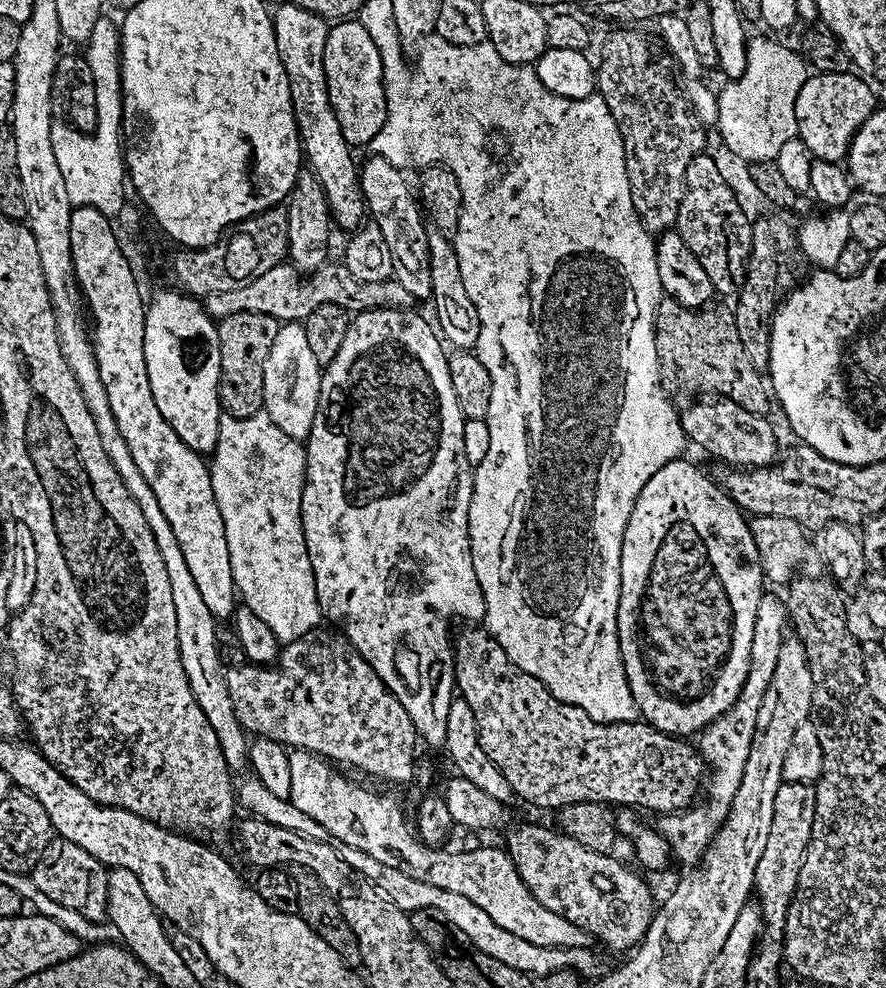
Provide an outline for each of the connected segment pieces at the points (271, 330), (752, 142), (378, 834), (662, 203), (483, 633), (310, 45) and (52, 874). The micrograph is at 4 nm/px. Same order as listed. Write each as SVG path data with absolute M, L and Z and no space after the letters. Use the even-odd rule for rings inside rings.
M230 314L216 325L218 330L218 354L220 355L220 381L218 398L220 411L225 416L241 420L257 416L264 411L264 367L266 354L274 346L281 321L270 318L270 314Z
M771 35L752 36L748 41L746 54L746 68L742 75L735 77L724 89L719 89L716 97L717 116L715 127L725 140L726 146L734 150L735 154L756 164L768 164L775 161L776 156L770 154L770 130L768 130L768 114L752 114L752 104L762 106L770 102L772 80L782 80L786 86L796 86L798 82L805 82L810 72L806 61L799 51L779 44ZM754 96L754 100L752 100ZM756 163L756 164L755 164Z
M303 750L289 751L288 757L292 805L302 810L302 814L310 814L314 822L326 826L333 841L343 841L350 847L361 848L366 854L376 856L378 862L395 864L397 868L422 882L428 882L442 890L454 890L454 894L464 894L498 926L502 926L510 934L516 934L518 938L524 938L526 942L559 948L589 947L590 937L587 932L574 926L574 922L566 922L566 918L546 910L529 894L520 881L519 874L506 866L503 847L476 848L473 852L432 851L414 839L409 825L407 828L400 824L396 828L396 812L390 801L338 776L331 769L333 767L329 761L317 756L315 752Z
M624 26L616 31L620 32L610 33L600 48L596 87L610 114L614 114L618 134L622 134L626 174L630 178L630 198L634 202L634 210L640 215L642 226L648 233L659 234L669 231L676 223L678 206L684 193L686 166L690 166L695 156L703 153L706 132L701 121L694 115L688 100L682 95L681 89L679 92L675 82L664 73L663 66L656 64L652 57L651 42L632 26Z
M487 627L480 628L464 628L460 633L455 633L452 641L452 670L454 673L454 688L458 693L459 699L466 702L466 706L470 706L470 710L474 714L474 722L476 723L476 737L480 739L482 750L486 750L486 754L490 758L490 762L494 762L494 766L498 766L498 770L502 770L502 774L506 778L506 782L510 782L513 793L517 797L521 796L528 804L537 804L540 808L552 808L558 810L567 804L574 802L598 802L607 806L631 806L636 810L649 808L655 814L671 814L674 812L683 812L697 799L696 791L701 791L702 781L706 776L706 765L704 757L700 755L695 747L692 748L683 739L670 736L666 732L660 732L657 728L652 727L647 722L629 722L627 724L603 724L594 718L590 718L586 714L586 710L582 710L573 704L563 704L559 698L548 689L538 678L534 678L530 674L523 672L514 661L506 654L506 650L502 650L502 646L498 643L487 630Z
M290 2L278 5L276 12L274 8L271 18L278 58L282 62L284 73L288 79L292 116L296 119L296 131L300 137L303 159L306 161L307 167L318 178L319 184L326 194L328 211L332 217L333 225L337 229L348 230L347 232L355 231L361 225L366 209L364 207L364 197L360 190L358 164L357 161L354 162L352 148L342 136L342 128L340 128L338 120L335 118L335 112L331 108L330 94L327 92L323 54L325 53L326 38L330 27L329 21L316 12L302 10L302 6L294 6Z
M54 838L46 846L42 858L33 866L32 884L48 900L53 900L68 912L77 912L84 920L104 920L108 915L108 872L98 858L86 854L74 842Z

